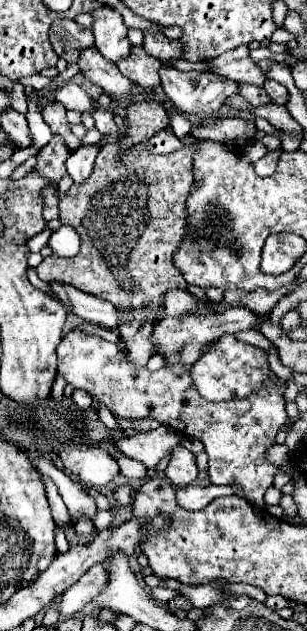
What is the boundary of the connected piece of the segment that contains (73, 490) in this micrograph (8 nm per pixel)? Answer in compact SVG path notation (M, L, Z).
M39 459L39 461L37 461L37 467L41 469L43 475L51 477L51 479L57 483L59 493L61 493L61 497L63 497L63 501L65 501L69 513L71 513L75 519L81 519L81 517L89 517L91 521L95 519L95 511L97 511L95 501L83 491L83 485L81 485L81 483L73 481L71 477L67 477L61 469L57 469L57 467L55 467L51 461L47 461L47 459Z

